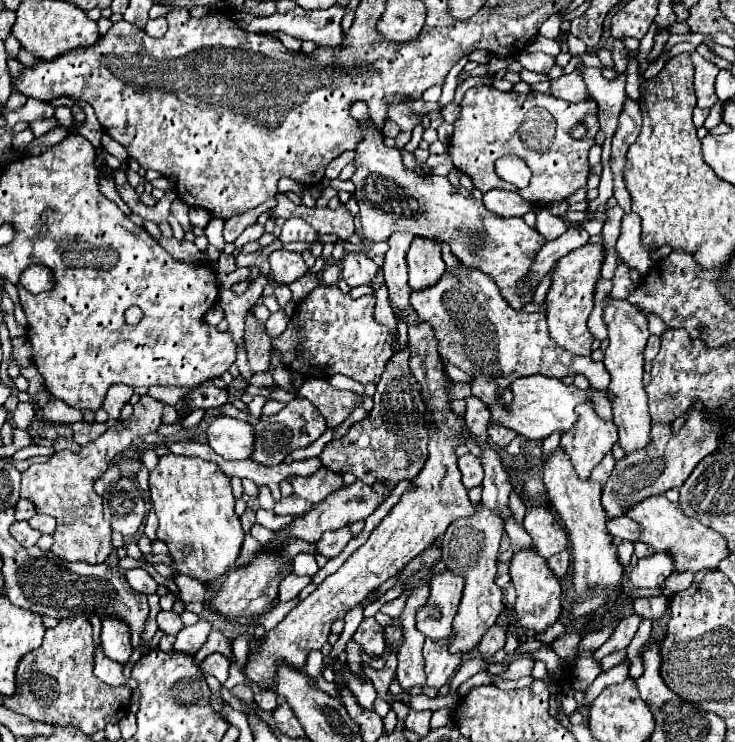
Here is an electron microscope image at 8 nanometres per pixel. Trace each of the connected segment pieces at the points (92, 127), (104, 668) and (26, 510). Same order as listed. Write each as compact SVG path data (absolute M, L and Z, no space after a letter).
M77 100L76 103L81 106L81 110L83 110L83 112L85 112L85 116L87 116L87 122L85 122L85 124L79 124L77 134L87 136L87 138L89 138L89 142L91 142L91 144L97 148L97 146L99 146L99 140L101 140L103 130L99 128L99 122L97 122L94 109L91 105L84 101Z
M101 644L94 649L93 671L99 680L103 680L109 686L121 686L121 684L129 684L131 688L137 686L135 680L127 680L123 676L123 664L117 664L105 656Z
M21 498L21 500L15 504L15 520L29 520L33 514L35 514L33 504L27 502L27 498Z

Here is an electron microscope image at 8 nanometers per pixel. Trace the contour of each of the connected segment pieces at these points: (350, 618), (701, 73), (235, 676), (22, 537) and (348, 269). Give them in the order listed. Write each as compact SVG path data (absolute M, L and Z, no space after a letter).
M358 604L351 609L344 618L344 629L339 640L333 645L331 650L331 658L337 658L346 647L347 642L352 639L353 634L363 620L363 606Z
M691 52L691 60L695 66L695 92L697 92L697 106L699 108L711 108L715 102L719 102L715 94L715 76L719 68L705 60L701 54Z
M230 661L229 677L223 686L227 689L231 689L238 684L246 683L245 681L245 674L238 668L236 662Z
M13 522L11 524L11 536L25 548L31 548L37 544L37 540L41 538L41 532L33 530L29 526L29 522Z
M345 254L341 260L341 278L353 288L371 284L379 272L379 266L365 254Z

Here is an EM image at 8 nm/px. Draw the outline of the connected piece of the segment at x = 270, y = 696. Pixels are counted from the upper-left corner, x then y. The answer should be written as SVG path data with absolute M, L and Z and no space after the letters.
M261 690L255 694L254 700L256 705L268 712L272 712L277 707L277 694L274 690Z

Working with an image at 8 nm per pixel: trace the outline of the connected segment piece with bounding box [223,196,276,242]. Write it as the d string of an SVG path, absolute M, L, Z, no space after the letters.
M274 196L256 208L251 208L251 210L247 210L247 212L241 212L241 214L231 216L231 218L225 222L225 228L223 228L223 238L225 238L225 242L235 242L235 238L237 238L249 224L253 224L260 214L271 210L275 204L276 200Z

